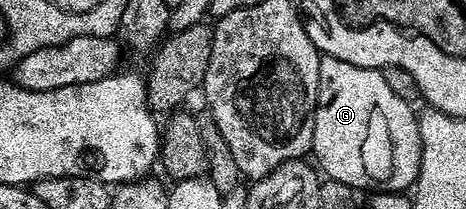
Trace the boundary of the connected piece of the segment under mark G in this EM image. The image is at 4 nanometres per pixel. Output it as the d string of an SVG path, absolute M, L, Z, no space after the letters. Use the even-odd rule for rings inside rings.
M322 56L319 63L319 91L317 92L317 106L313 112L315 127L313 128L312 156L317 156L316 164L320 172L326 178L339 180L342 183L350 184L351 187L360 191L380 191L382 193L399 193L409 191L417 184L417 176L421 170L421 140L419 139L419 127L417 126L418 114L389 86L386 74L380 69L368 69L367 67L355 67L351 63L343 63L343 59Z

